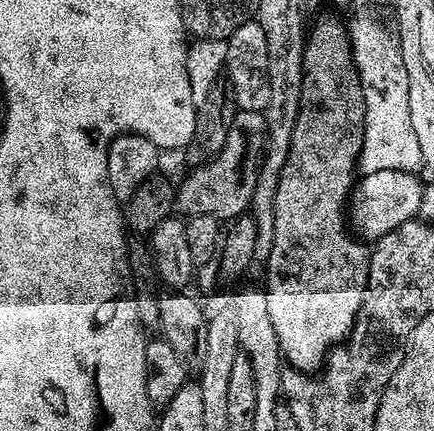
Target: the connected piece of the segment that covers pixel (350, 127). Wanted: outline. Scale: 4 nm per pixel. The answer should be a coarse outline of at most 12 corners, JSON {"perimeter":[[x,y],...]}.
{"perimeter":[[347,26],[302,53],[264,303],[285,364],[350,336],[370,259],[348,228],[364,135]]}

